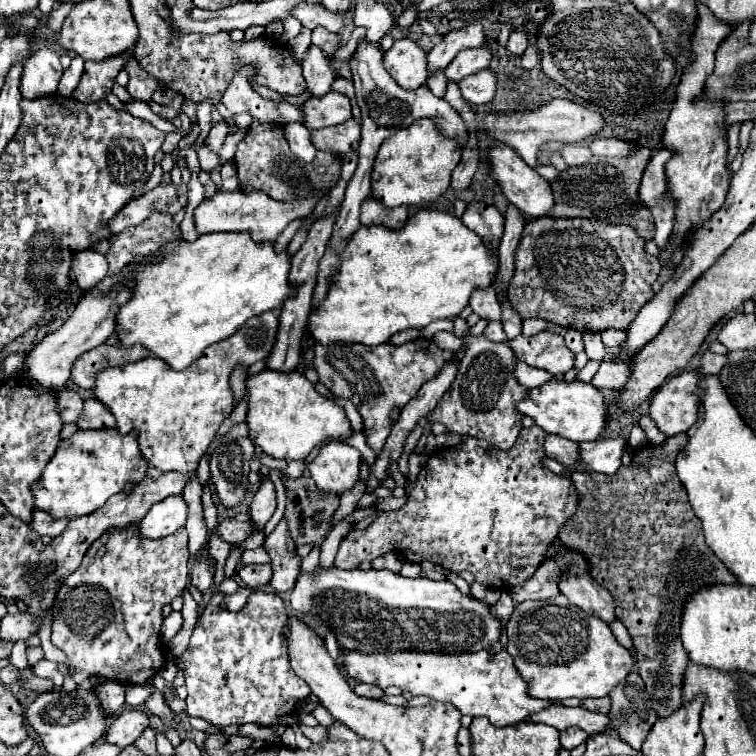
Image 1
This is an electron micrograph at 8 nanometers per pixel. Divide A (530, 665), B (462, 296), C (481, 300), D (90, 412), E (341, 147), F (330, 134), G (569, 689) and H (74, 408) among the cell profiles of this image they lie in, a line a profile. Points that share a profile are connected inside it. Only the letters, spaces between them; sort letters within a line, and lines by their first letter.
A G
B
C
D
E F
H

